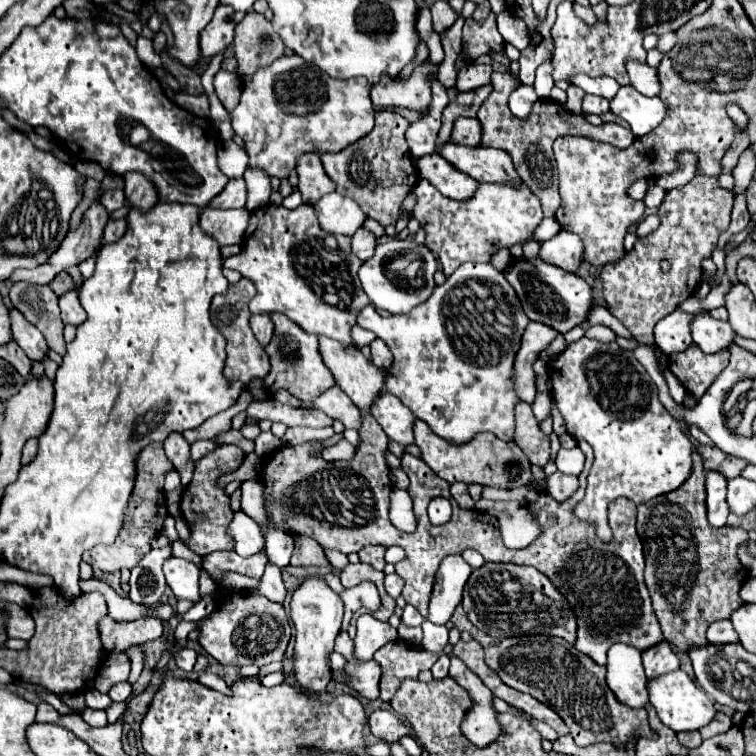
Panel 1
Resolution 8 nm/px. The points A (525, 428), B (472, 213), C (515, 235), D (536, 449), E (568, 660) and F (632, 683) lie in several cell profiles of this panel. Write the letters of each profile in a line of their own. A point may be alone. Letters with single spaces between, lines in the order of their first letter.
A D
B C
E
F

